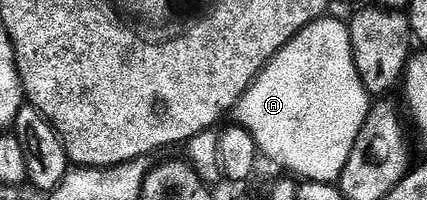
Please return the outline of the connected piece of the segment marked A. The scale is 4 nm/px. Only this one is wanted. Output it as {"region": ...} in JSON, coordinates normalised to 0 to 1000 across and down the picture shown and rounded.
{"region":[[[775,85],[717,125],[621,325],[548,540],[550,610],[595,685],[602,760],[712,905],[785,920],[794,900],[867,570],[867,480],[829,325],[815,140],[808,100]]]}

